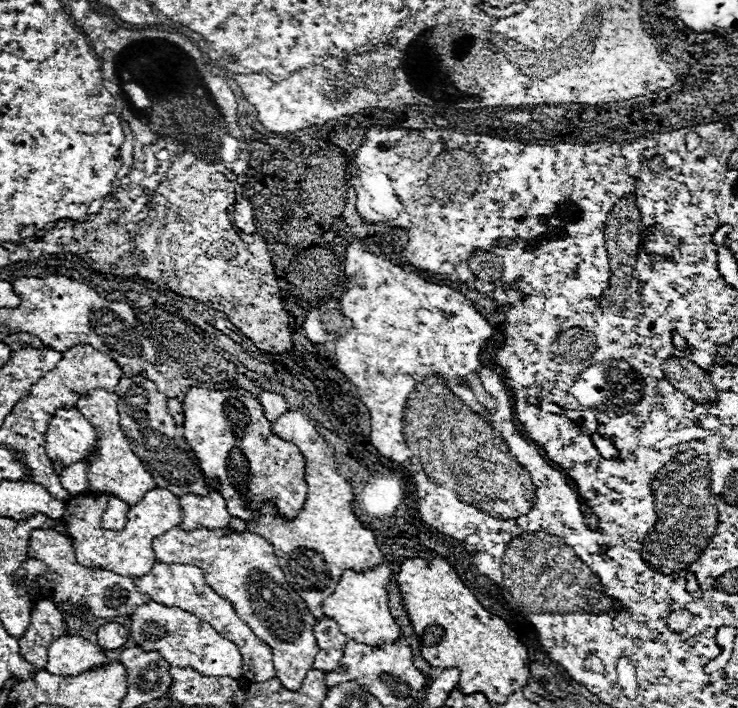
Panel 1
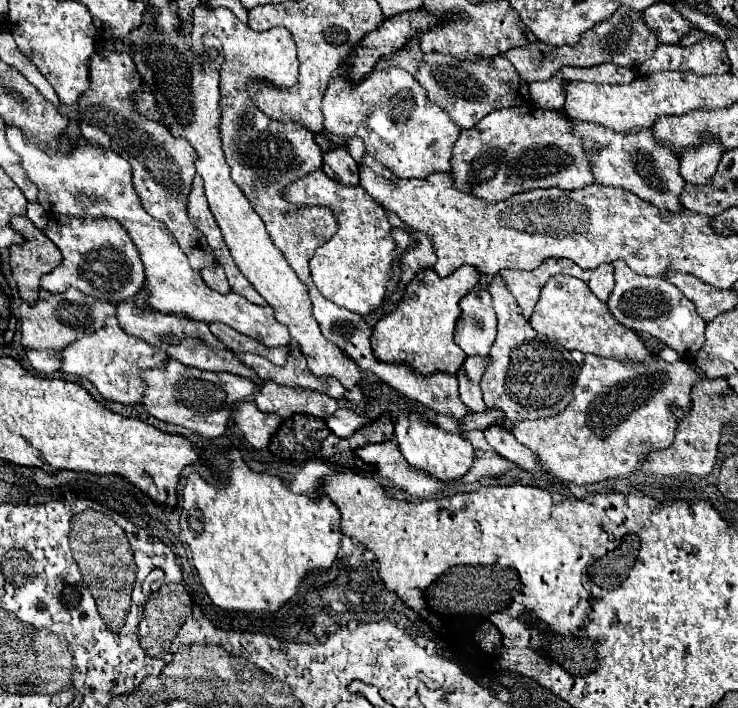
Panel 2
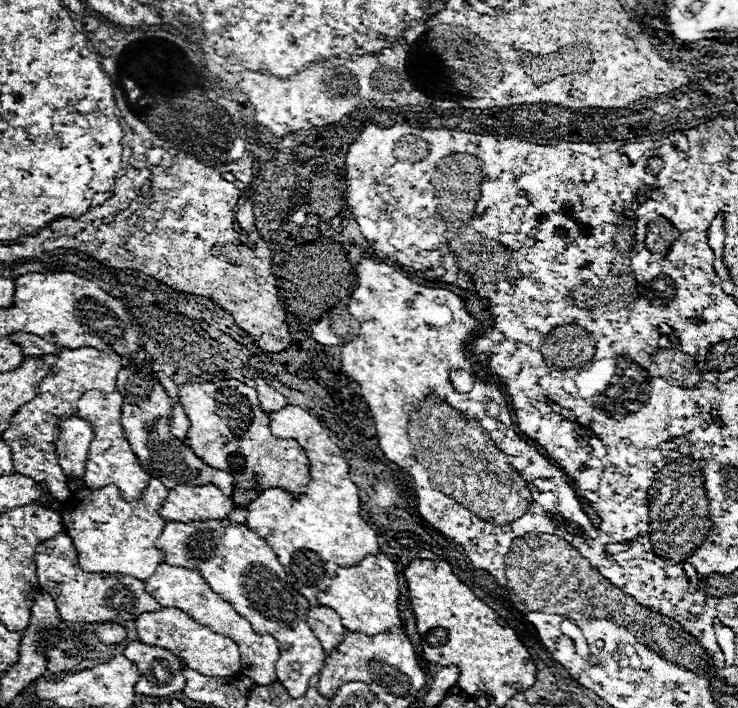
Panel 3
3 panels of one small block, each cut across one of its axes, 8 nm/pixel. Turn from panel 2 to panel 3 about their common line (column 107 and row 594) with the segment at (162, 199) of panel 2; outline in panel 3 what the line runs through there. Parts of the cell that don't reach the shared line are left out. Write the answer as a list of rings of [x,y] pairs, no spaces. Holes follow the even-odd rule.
[[[64,532],[40,542],[34,550],[36,574],[40,590],[50,594],[56,602],[60,618],[66,622],[126,622],[138,618],[144,610],[160,610],[162,606],[144,590],[144,582],[122,574],[92,574],[78,566],[72,538]]]

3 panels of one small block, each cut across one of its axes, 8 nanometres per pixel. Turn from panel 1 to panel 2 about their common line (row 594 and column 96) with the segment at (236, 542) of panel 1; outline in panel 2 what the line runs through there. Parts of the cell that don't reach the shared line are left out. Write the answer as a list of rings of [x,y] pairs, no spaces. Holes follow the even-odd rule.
[[[50,216],[44,234],[62,252],[62,262],[46,276],[40,286],[52,294],[66,292],[68,286],[80,290],[86,296],[94,296],[106,302],[118,304],[118,300],[134,298],[142,288],[142,262],[130,244],[130,236],[114,220],[74,220],[70,216]]]

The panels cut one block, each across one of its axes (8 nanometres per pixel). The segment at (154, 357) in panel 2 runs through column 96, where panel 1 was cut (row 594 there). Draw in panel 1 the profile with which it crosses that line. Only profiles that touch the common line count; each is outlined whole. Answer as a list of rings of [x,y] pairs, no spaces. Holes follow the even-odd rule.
[[[386,562],[380,566],[354,572],[354,570],[344,570],[340,576],[334,592],[322,602],[324,614],[340,624],[340,632],[346,634],[346,638],[376,646],[376,644],[388,644],[400,638],[400,626],[394,622],[394,616],[390,614],[390,600],[388,600],[388,590],[386,586],[390,584],[392,570],[388,568]]]

